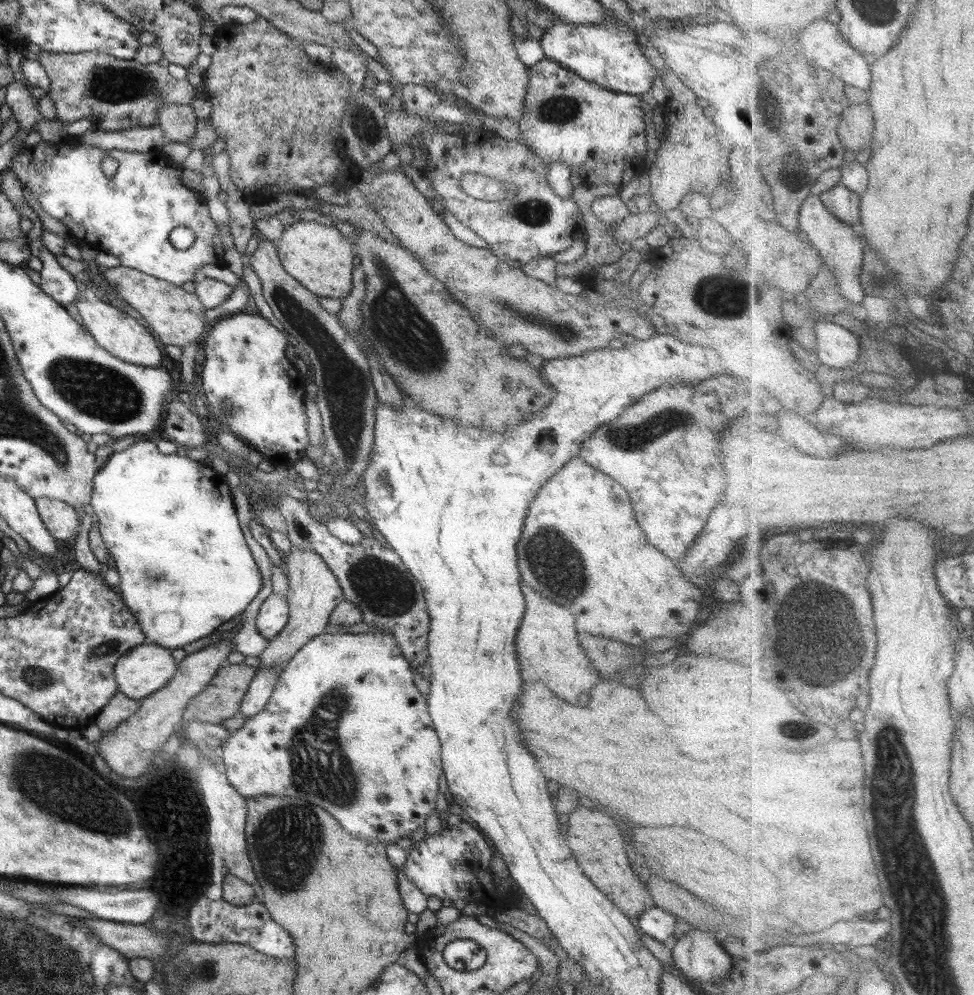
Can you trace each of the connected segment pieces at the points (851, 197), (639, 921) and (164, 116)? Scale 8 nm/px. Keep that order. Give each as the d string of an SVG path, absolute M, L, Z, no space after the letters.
M840 184L821 194L828 208L840 220L861 227L863 222L863 196L850 187Z
M651 906L635 919L635 923L642 933L668 946L673 944L673 934L676 930L676 917L673 914Z
M162 103L157 110L157 125L163 128L163 141L182 142L189 146L188 141L195 133L196 113L190 105Z

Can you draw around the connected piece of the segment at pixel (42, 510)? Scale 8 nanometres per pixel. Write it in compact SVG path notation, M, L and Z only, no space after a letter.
M48 497L35 499L37 511L44 526L57 540L66 540L77 536L79 526L86 517L62 500L52 500Z

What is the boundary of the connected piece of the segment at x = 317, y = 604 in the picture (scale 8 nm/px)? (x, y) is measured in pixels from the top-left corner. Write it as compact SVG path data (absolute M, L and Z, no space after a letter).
M292 545L290 553L284 557L283 567L283 572L288 578L289 619L279 635L268 639L263 653L257 656L260 658L257 670L285 667L296 652L308 644L309 640L328 630L330 615L343 599L343 590L337 577L312 549L298 549L298 546Z

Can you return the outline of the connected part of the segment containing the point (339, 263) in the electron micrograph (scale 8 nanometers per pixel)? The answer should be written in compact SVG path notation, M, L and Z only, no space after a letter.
M301 220L286 227L274 243L285 272L312 294L343 300L352 291L355 268L353 241L342 234L341 228Z

